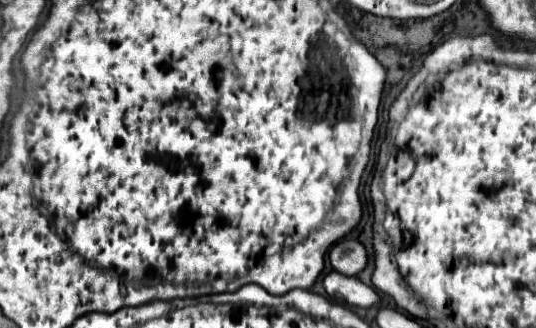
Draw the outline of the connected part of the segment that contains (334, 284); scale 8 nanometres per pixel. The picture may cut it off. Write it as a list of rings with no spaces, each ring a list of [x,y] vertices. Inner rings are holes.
[[[331,271],[323,279],[323,285],[331,299],[347,303],[347,305],[369,309],[369,307],[381,303],[381,297],[377,295],[377,291],[373,287],[365,285],[359,277],[347,277],[343,273]]]

